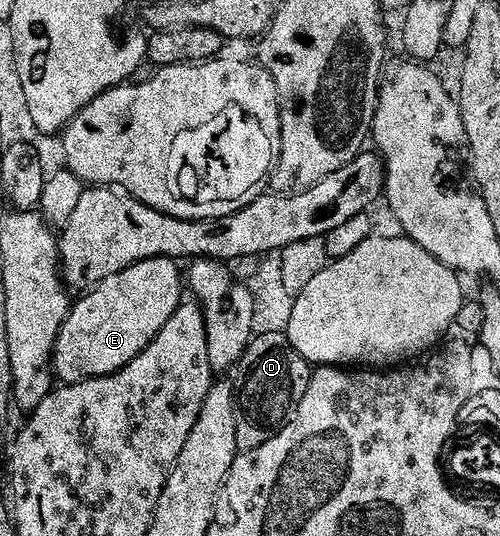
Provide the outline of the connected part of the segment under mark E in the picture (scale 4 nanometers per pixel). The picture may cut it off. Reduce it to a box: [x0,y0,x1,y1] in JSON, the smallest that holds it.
[51,256,183,385]

